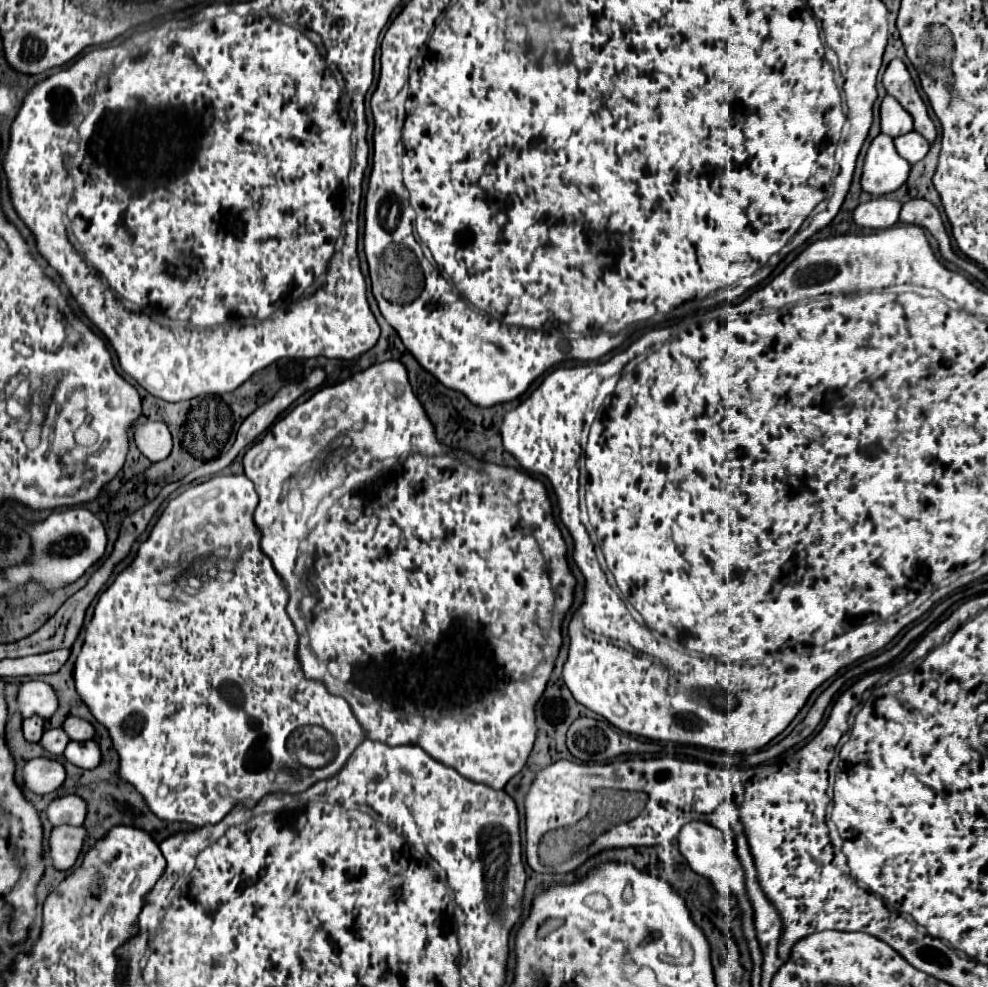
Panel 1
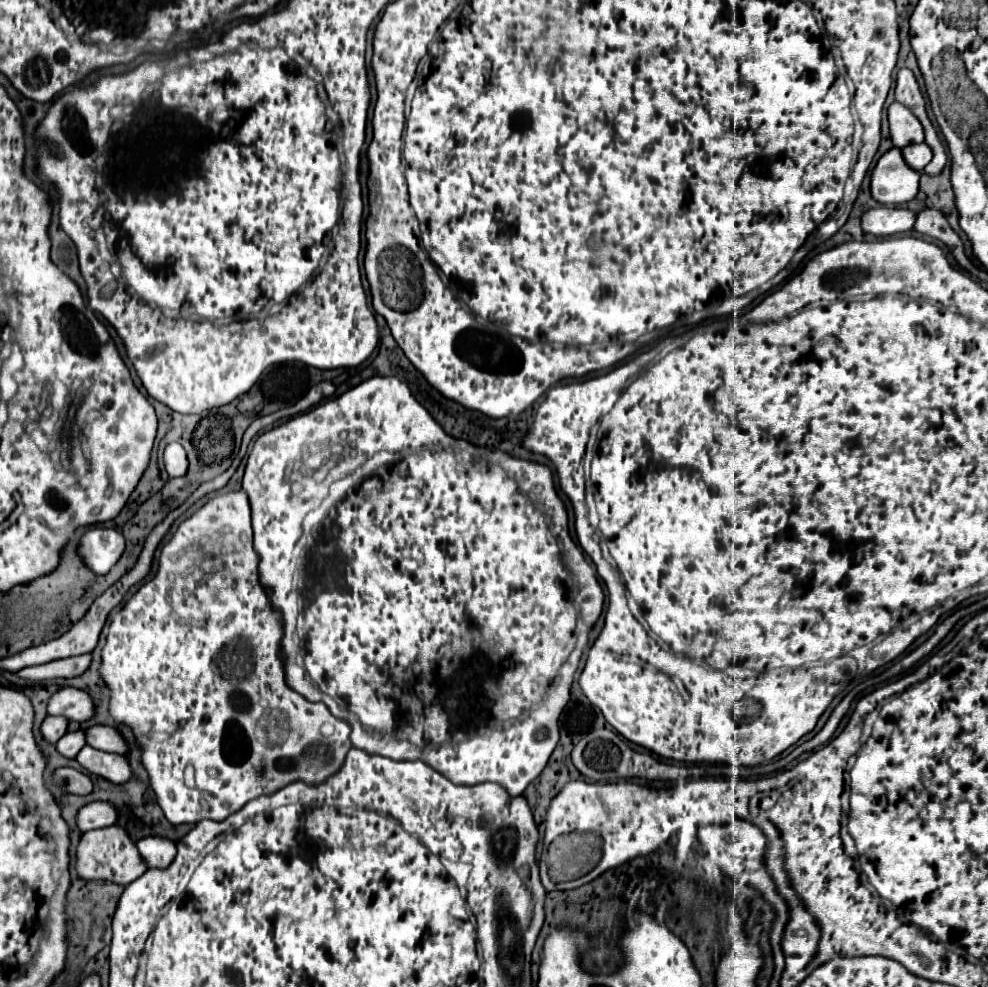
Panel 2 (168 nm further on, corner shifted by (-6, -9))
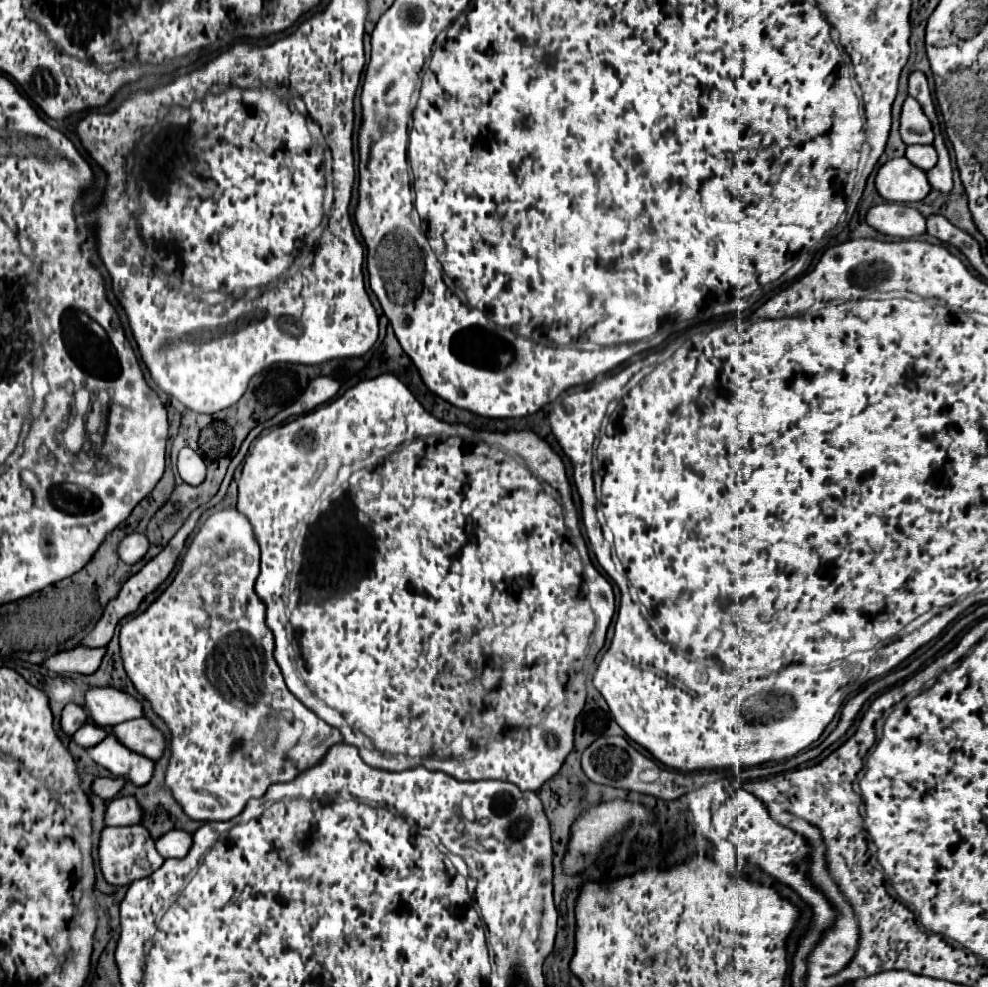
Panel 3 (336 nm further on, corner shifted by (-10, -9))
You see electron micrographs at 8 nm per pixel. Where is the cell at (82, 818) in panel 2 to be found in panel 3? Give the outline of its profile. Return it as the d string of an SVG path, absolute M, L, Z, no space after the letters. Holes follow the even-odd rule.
M134 796L114 798L106 810L106 826L132 826L140 824L144 812Z

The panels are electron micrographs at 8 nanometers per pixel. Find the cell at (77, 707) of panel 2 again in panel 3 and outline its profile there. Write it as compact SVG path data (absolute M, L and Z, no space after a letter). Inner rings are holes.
M112 686L88 690L86 706L98 726L116 726L124 720L134 720L144 714L142 704L136 698Z

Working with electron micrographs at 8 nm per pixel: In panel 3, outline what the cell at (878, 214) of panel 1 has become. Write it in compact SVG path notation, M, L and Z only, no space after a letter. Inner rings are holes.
M880 204L870 208L866 216L868 224L882 234L898 236L898 238L914 238L926 232L924 216L906 204Z

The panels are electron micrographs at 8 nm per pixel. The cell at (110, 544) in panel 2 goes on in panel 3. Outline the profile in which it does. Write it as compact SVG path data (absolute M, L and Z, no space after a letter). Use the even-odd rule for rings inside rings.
M130 534L120 542L118 554L126 564L136 564L146 556L148 548L150 548L150 542L144 534Z

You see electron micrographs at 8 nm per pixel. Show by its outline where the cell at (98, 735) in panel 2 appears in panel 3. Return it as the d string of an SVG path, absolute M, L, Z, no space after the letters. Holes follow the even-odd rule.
M136 718L114 726L114 736L124 746L130 746L130 750L144 754L150 760L158 760L164 754L164 734L148 718Z

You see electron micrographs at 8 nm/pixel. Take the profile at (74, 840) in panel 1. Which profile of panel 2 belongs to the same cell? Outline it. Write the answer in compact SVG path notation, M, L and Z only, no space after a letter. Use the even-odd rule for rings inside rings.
M118 826L86 832L76 848L76 874L84 880L110 880L116 884L130 884L146 872L146 866L136 854L136 844Z

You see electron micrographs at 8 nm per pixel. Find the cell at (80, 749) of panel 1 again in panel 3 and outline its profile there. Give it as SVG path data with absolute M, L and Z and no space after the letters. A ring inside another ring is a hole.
M106 736L100 744L90 748L90 756L96 764L108 768L116 778L126 778L136 786L148 784L154 774L154 762L146 756L128 750L116 736Z

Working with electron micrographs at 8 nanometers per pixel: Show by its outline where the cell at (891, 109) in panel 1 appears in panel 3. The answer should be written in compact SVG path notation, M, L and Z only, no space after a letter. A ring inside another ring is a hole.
M906 98L900 118L900 134L906 144L932 144L932 124L914 98Z

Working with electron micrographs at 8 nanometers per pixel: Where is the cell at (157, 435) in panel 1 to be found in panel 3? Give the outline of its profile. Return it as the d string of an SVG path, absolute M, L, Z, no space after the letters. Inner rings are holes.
M190 448L180 450L178 454L178 474L190 486L200 486L206 480L206 462Z

